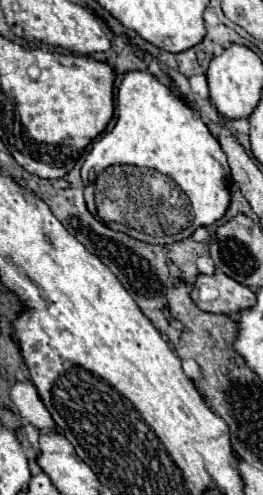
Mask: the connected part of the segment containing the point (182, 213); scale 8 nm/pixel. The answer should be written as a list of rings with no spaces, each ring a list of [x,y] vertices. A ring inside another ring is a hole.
[[[132,70],[124,76],[116,100],[118,120],[114,128],[92,144],[82,166],[84,198],[91,214],[97,220],[102,218],[112,230],[160,246],[190,238],[196,228],[220,220],[230,204],[230,192],[224,184],[230,168],[200,114],[144,70]]]

